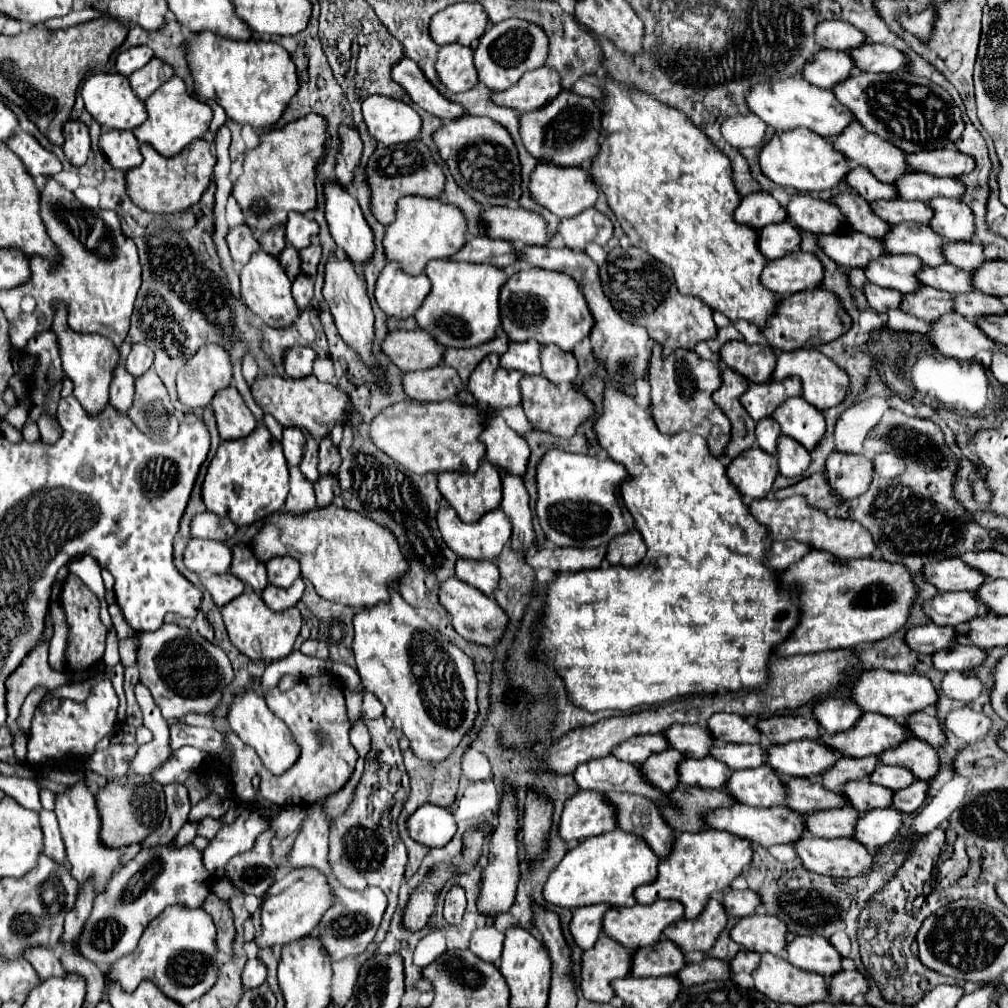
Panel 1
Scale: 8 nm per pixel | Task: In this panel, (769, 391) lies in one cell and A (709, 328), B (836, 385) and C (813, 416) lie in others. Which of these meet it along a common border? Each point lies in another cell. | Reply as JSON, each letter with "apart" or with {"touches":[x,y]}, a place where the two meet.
{"A":"apart","B":{"touches":[790,377]},"C":{"touches":[783,402]}}

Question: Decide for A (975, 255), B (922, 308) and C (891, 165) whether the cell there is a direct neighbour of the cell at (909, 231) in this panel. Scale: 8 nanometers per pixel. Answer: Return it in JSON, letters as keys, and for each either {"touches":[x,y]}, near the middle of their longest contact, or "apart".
{"A":{"touches":[942,253]},"B":"apart","C":"apart"}

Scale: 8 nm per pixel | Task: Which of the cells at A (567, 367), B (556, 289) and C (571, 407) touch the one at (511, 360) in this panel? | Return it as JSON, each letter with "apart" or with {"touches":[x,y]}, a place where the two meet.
{"A":{"touches":[540,360]},"B":{"touches":[526,341]},"C":{"touches":[532,374]}}

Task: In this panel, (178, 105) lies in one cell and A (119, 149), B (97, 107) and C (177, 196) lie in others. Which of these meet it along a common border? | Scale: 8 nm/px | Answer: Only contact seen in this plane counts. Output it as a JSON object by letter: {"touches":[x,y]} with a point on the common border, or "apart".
{"A":{"touches":[136,137]},"B":{"touches":[146,117]},"C":{"touches":[175,154]}}

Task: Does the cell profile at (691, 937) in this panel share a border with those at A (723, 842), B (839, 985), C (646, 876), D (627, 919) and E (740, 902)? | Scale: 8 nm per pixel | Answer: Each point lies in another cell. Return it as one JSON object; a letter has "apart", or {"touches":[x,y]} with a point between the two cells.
{"A":{"touches":[701,912]},"B":"apart","C":"apart","D":{"touches":[670,924]},"E":{"touches":[724,908]}}

